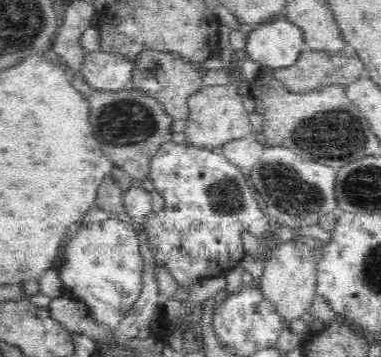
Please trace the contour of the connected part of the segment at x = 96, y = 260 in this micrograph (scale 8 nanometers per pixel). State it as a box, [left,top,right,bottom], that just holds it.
[58,215,144,330]

